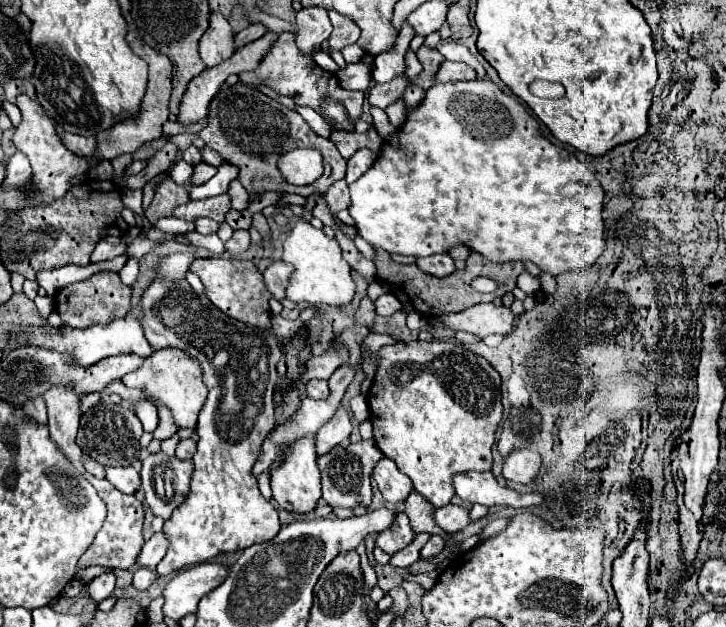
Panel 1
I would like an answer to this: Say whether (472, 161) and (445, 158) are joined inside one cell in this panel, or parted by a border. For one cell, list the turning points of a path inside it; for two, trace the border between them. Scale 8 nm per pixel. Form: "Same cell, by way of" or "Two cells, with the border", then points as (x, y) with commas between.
Same cell, by way of (459, 161)

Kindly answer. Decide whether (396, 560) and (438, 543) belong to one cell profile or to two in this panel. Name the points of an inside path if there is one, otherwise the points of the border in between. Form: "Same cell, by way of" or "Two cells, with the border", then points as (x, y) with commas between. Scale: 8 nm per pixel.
Two cells, with the border (421, 559), (421, 549), (427, 544), (427, 541), (429, 541), (429, 539), (432, 536)

